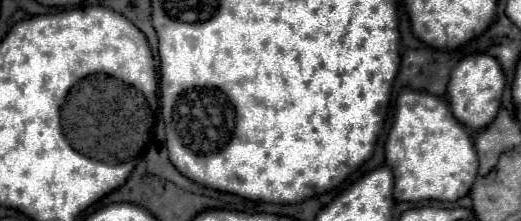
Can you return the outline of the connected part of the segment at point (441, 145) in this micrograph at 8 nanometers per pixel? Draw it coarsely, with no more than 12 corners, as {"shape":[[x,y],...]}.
{"shape":[[397,98],[385,164],[398,202],[455,202],[479,168],[447,104]]}

